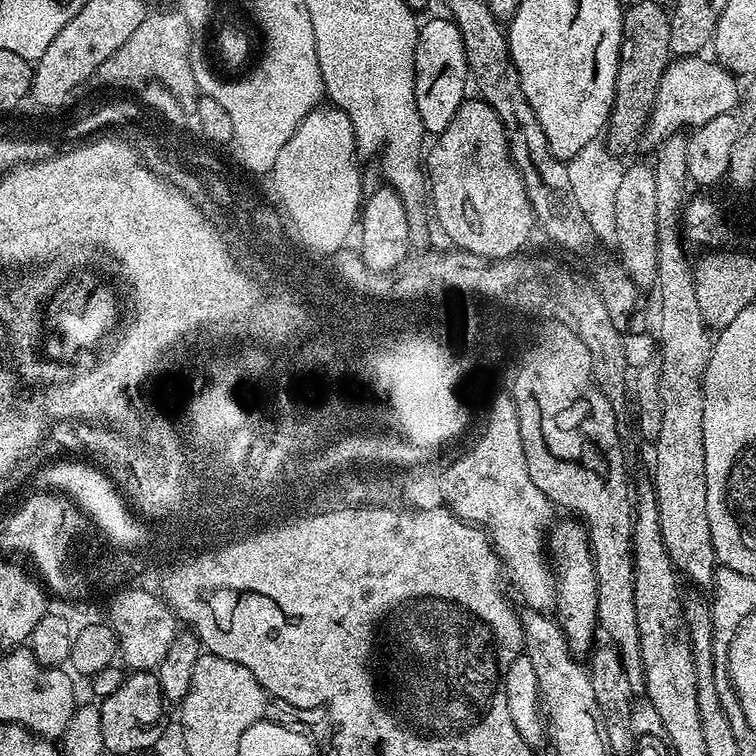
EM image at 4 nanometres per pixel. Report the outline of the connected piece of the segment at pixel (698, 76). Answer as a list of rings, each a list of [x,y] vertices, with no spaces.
[[[703,55],[682,56],[669,63],[662,74],[656,105],[652,108],[652,116],[648,120],[647,139],[663,142],[681,130],[698,129],[710,122],[710,118],[726,116],[737,111],[735,108],[740,100],[741,81],[719,62],[704,59]]]

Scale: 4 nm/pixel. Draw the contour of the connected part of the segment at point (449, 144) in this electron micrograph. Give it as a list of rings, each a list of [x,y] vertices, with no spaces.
[[[466,98],[426,156],[426,184],[440,228],[457,249],[503,260],[525,247],[534,230],[530,198],[508,150],[498,114],[481,98]]]

